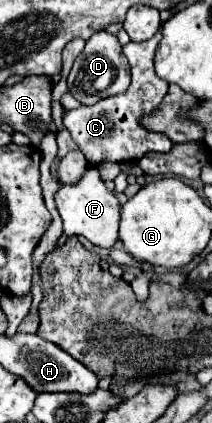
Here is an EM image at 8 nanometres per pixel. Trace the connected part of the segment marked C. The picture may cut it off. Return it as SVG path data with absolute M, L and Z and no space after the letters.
M157 32L145 42L129 42L127 46L123 46L123 54L127 56L131 66L131 86L125 94L109 96L93 106L79 106L77 110L65 112L63 124L71 132L73 142L79 146L91 166L101 166L105 162L137 162L147 152L167 152L173 146L173 142L165 134L147 130L143 126L143 118L149 116L161 104L169 90L169 84L161 80L153 70L153 56L159 40L161 32Z

